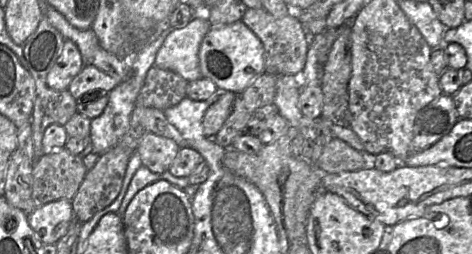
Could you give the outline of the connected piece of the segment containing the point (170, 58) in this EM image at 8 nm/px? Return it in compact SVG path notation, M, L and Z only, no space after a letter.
M192 18L187 25L171 31L158 50L154 65L174 71L188 82L203 77L198 52L210 28L209 19Z

